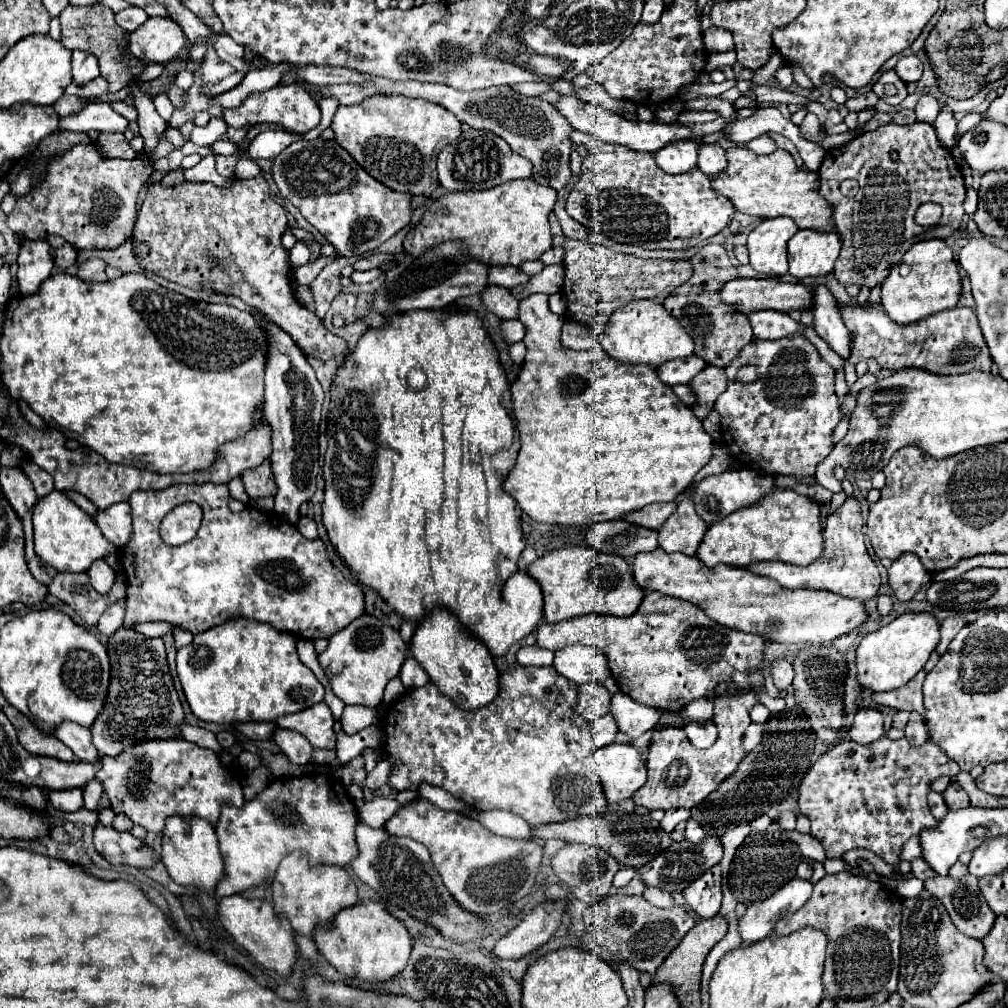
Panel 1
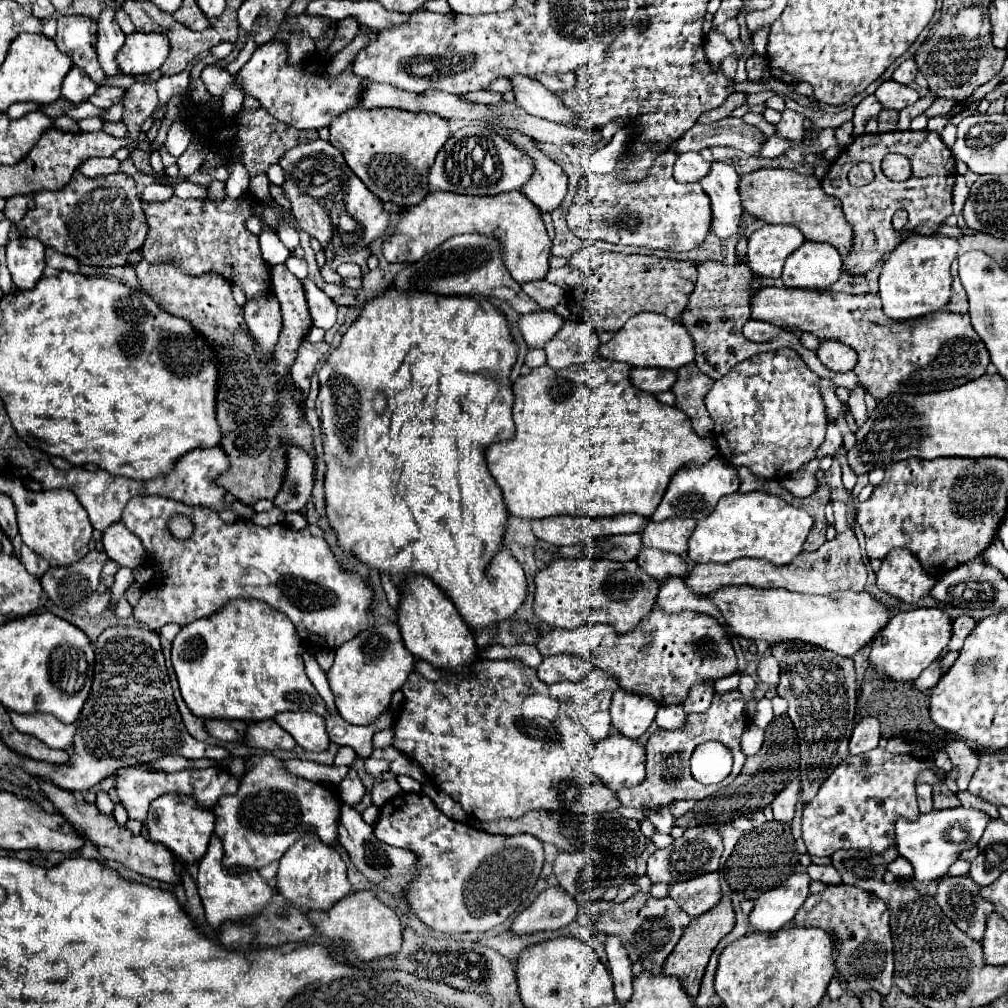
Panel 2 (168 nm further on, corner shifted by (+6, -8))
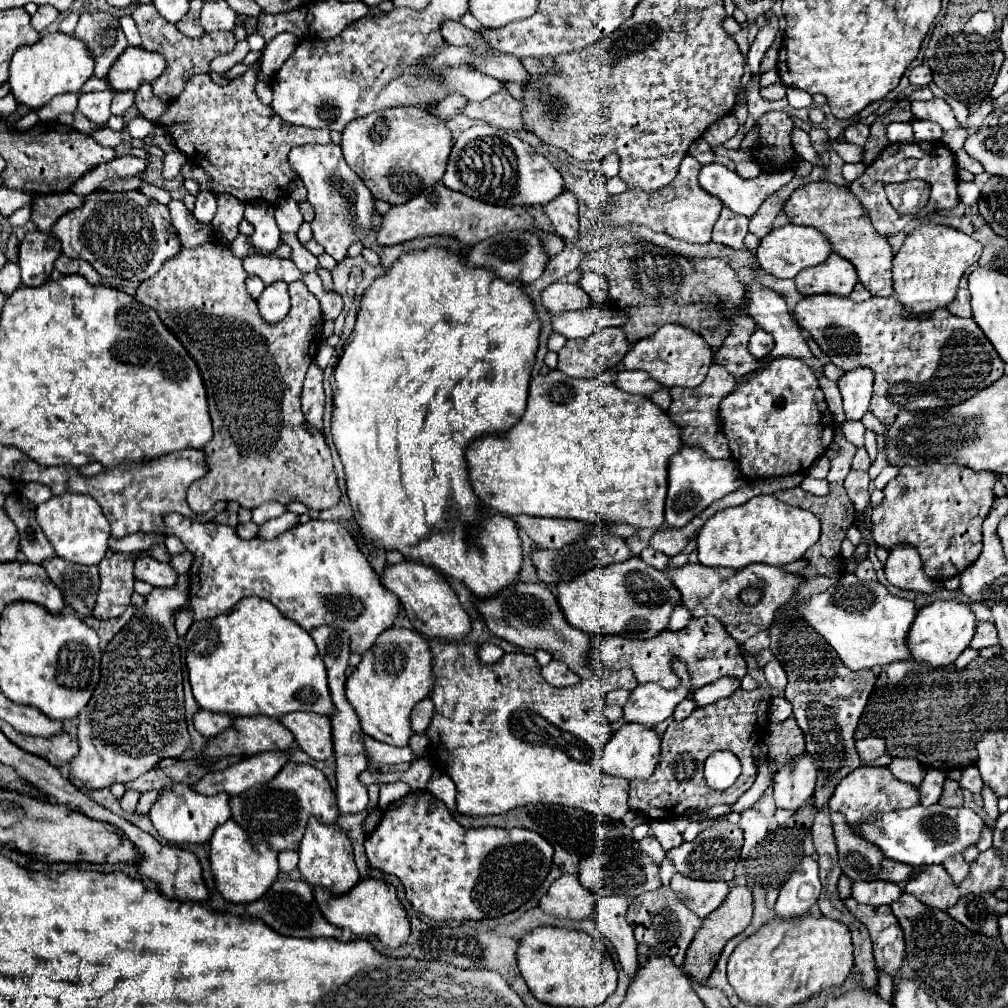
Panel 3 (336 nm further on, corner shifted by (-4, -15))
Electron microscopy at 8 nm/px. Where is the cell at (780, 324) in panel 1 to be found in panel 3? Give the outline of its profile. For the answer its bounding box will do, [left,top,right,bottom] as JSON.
[748,330,774,358]

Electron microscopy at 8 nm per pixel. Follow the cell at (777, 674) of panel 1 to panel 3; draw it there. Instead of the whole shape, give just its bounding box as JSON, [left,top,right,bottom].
[764,658,786,690]

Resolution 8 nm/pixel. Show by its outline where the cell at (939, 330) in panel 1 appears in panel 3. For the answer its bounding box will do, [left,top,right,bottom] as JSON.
[796,294,1004,424]

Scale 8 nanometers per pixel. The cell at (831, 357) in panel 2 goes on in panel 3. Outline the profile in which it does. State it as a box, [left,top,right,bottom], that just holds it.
[838,368,872,420]

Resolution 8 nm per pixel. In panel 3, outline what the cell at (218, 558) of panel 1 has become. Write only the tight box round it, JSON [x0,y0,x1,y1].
[164,514,400,654]

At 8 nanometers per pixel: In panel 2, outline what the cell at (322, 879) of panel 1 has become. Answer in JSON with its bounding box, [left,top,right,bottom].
[276,837,350,913]

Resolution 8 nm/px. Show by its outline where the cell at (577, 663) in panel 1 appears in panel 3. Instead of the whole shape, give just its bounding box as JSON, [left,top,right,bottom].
[542,660,580,688]

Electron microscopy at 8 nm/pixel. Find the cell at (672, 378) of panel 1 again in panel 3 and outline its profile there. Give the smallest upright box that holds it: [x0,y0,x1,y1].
[614,370,662,396]

